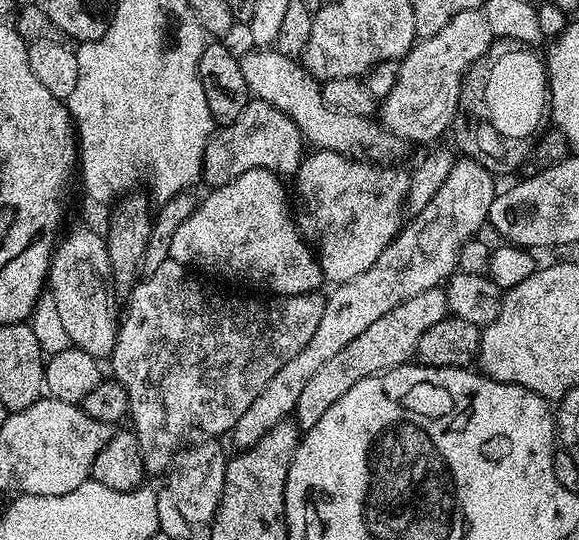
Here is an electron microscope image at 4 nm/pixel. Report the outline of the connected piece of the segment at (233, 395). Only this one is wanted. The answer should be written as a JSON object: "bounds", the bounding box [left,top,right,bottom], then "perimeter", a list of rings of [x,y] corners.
{"bounds":[111,259,325,475],"perimeter":[[[172,259],[165,261],[163,267],[159,267],[159,271],[142,276],[137,284],[128,290],[129,303],[125,307],[125,314],[120,314],[119,317],[117,338],[115,339],[115,347],[111,358],[111,364],[113,364],[111,373],[129,396],[128,416],[131,420],[133,419],[131,429],[132,432],[137,434],[137,442],[145,460],[145,471],[149,475],[161,472],[164,474],[174,464],[175,458],[182,452],[183,446],[181,444],[192,435],[193,424],[196,421],[198,427],[205,432],[205,435],[217,435],[213,433],[228,434],[234,429],[239,423],[243,411],[247,411],[247,407],[251,407],[251,403],[255,403],[258,395],[265,390],[267,383],[271,383],[271,379],[275,379],[275,371],[279,371],[279,367],[283,367],[283,363],[287,363],[287,359],[299,355],[299,351],[303,351],[303,347],[307,347],[311,335],[315,335],[315,327],[319,327],[319,319],[323,319],[325,297],[320,292],[291,295],[290,297],[276,295],[265,295],[261,296],[262,298],[224,297],[221,293],[212,293],[200,281],[200,279],[202,280],[200,276],[197,276],[197,278],[192,277],[192,275],[197,276],[190,272],[186,266],[180,265],[178,261]]]}

